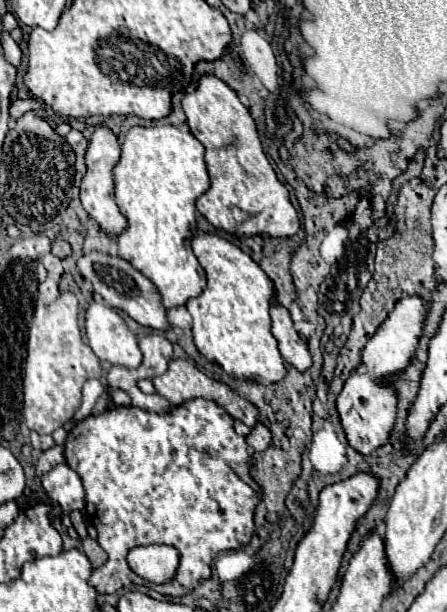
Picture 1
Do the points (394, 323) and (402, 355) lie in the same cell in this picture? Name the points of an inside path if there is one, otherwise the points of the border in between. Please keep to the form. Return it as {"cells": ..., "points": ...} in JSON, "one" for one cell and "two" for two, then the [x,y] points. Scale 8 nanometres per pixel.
{"cells":"one","points":[[392,340]]}

